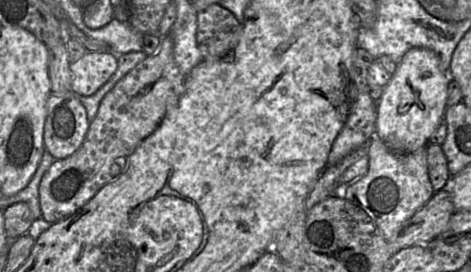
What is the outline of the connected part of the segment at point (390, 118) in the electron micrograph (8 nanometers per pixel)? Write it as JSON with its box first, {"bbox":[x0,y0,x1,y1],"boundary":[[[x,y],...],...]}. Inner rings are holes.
{"bbox":[376,48,449,153],"boundary":[[[425,48],[410,49],[397,63],[396,71],[377,102],[376,134],[392,150],[412,153],[429,144],[431,135],[445,120],[449,73],[441,68],[438,55]]]}

